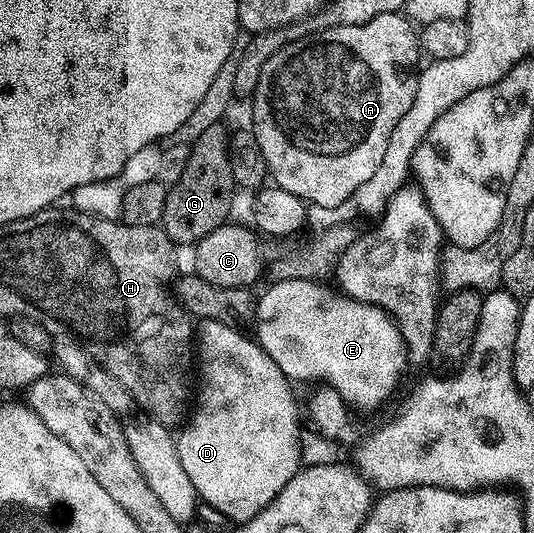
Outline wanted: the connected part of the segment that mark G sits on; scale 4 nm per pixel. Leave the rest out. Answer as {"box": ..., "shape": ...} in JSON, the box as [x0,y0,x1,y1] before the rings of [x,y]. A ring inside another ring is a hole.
{"box":[162,122,238,246],"shape":[[[224,122],[208,126],[198,135],[188,149],[188,162],[182,178],[167,189],[162,231],[173,245],[194,246],[210,230],[218,230],[231,216],[232,199],[238,194],[233,165],[233,149],[230,147],[230,134]]]}

